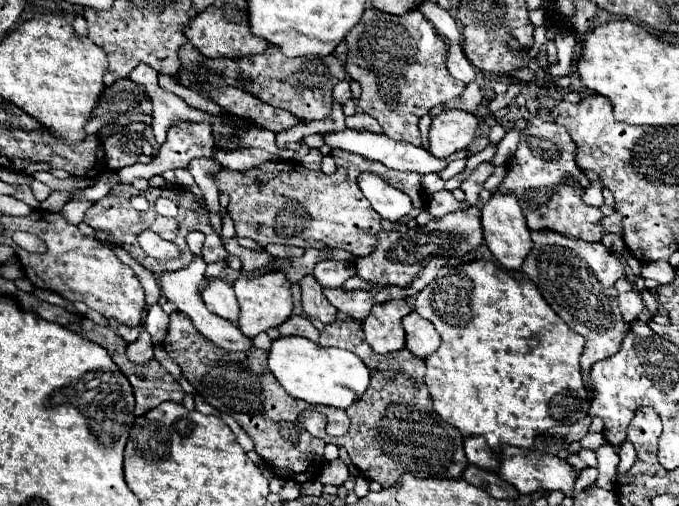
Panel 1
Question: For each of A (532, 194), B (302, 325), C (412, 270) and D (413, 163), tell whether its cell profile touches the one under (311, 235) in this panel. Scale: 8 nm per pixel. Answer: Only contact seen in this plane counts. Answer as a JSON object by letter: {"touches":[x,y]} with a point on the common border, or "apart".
{"A":"apart","B":"apart","C":{"touches":[374,241]},"D":{"touches":[365,157]}}

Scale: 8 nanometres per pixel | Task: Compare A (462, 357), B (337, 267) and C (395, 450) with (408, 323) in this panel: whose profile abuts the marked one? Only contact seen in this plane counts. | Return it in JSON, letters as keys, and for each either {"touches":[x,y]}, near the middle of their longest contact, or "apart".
{"A":{"touches":[435,330]},"B":"apart","C":{"touches":[413,354]}}

